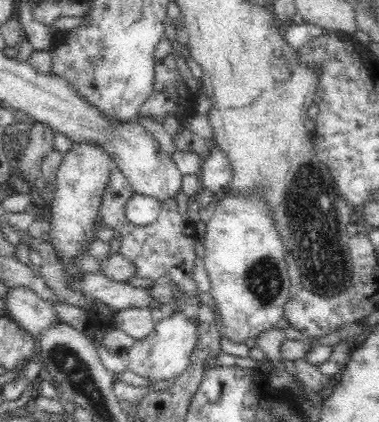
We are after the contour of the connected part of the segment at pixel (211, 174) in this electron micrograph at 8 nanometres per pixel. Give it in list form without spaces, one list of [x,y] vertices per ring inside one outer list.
[[[214,143],[198,172],[200,186],[215,195],[220,190],[227,190],[232,177],[233,168],[226,153]]]

